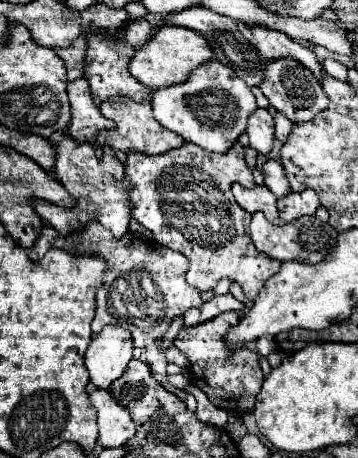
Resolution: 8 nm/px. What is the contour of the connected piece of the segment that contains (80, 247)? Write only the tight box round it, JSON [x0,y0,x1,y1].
[28,222,200,348]

